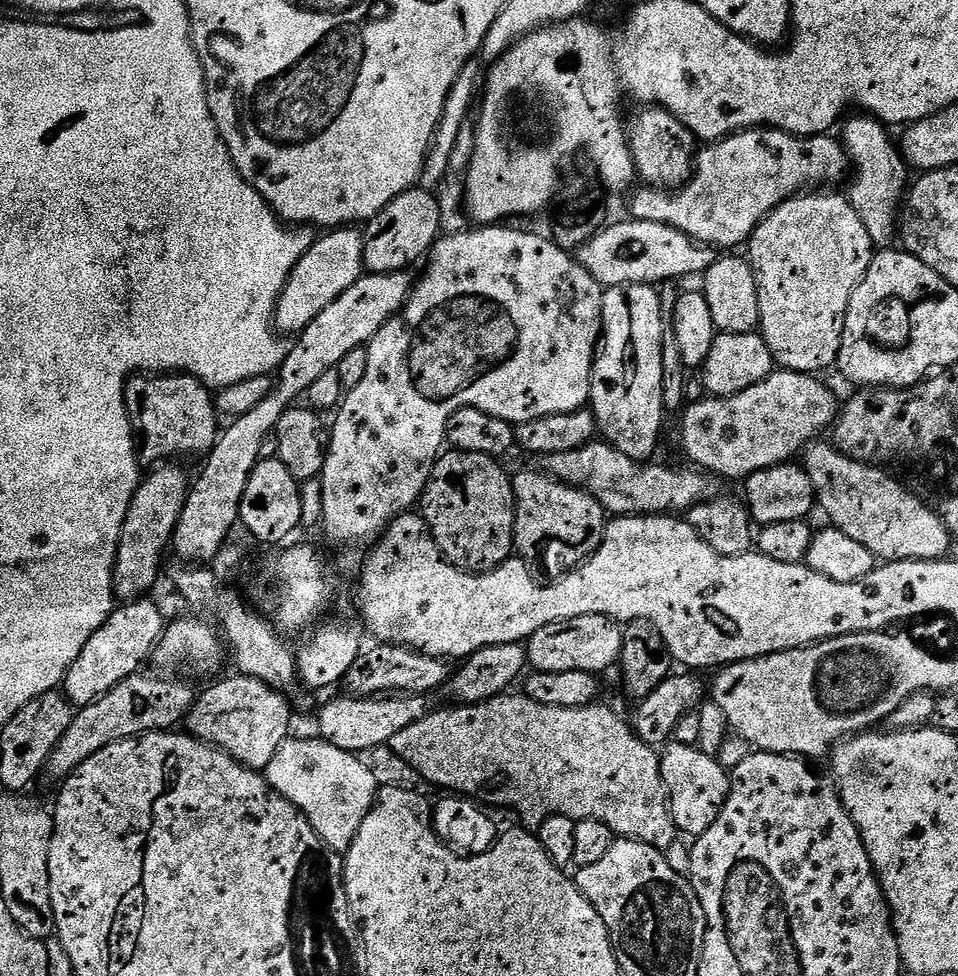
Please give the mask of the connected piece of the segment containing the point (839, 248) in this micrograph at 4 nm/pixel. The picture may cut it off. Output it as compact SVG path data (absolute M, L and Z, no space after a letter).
M820 190L817 196L781 199L774 211L752 231L746 251L747 259L756 271L760 311L758 332L764 337L773 361L789 372L820 374L823 368L833 367L842 346L848 303L874 255L870 234L866 234L866 226L862 226L862 218L858 218L849 197L839 196L836 190Z

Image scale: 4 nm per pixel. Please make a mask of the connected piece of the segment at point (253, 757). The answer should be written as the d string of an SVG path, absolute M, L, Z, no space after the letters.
M231 675L225 680L217 679L212 682L217 682L217 684L210 685L204 693L201 691L197 695L196 701L192 704L186 717L187 731L197 740L202 740L205 744L214 744L223 752L229 752L238 763L244 764L248 768L266 770L270 766L274 754L278 754L278 746L282 746L282 742L289 739L288 727L292 724L294 709L284 693L277 692L266 682L253 676Z

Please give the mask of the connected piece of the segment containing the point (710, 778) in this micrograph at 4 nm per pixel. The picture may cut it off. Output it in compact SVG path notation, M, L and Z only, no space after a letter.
M669 743L660 752L662 782L668 791L668 805L672 807L672 817L677 829L688 838L706 834L710 826L722 814L722 808L732 789L729 769L720 765L717 757L700 751L690 744Z

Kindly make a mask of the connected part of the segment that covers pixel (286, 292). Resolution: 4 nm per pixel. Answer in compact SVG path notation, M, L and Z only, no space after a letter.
M341 226L328 230L321 238L313 239L311 246L302 254L298 266L290 274L286 286L282 290L280 300L276 304L275 327L281 333L299 334L303 332L334 298L346 294L354 282L365 275L364 267L364 233L356 226Z

